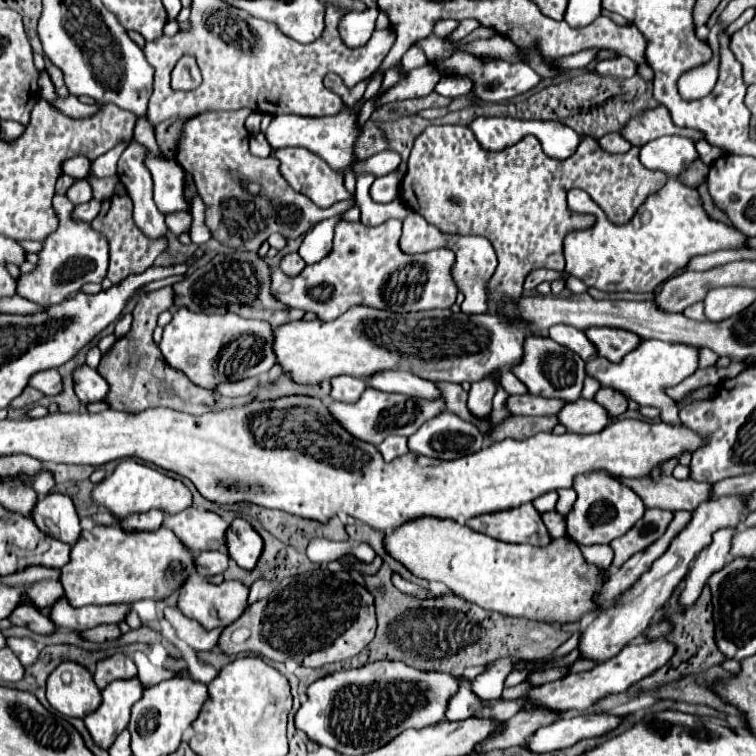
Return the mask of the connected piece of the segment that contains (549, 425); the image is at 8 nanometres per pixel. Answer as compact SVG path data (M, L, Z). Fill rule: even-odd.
M510 416L508 420L504 420L494 432L492 432L492 442L500 442L506 438L512 440L524 440L528 436L534 436L538 432L552 432L554 426L558 424L558 416L550 416L550 418L528 418L528 416Z

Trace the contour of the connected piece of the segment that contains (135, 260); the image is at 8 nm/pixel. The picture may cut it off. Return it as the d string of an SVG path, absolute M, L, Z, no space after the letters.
M114 195L112 198L104 200L100 214L92 220L92 228L106 234L106 238L110 242L109 266L106 277L113 285L120 284L122 280L126 280L132 274L140 274L146 268L150 268L154 264L156 256L162 254L168 248L168 242L164 238L162 240L150 240L134 224L134 220L132 220L132 200L128 195Z

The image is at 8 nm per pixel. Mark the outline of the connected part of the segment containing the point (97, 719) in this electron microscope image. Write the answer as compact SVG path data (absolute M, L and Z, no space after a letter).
M138 678L116 680L102 690L102 698L100 708L88 714L84 722L94 744L108 750L116 736L128 726L130 708L142 698L142 686Z

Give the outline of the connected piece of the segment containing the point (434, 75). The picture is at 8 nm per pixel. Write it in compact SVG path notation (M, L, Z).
M426 64L420 68L414 68L406 72L406 76L386 92L382 92L376 98L376 108L388 104L388 102L398 102L398 100L408 100L408 98L422 98L434 92L434 86L438 84L440 74L436 72L434 66Z

